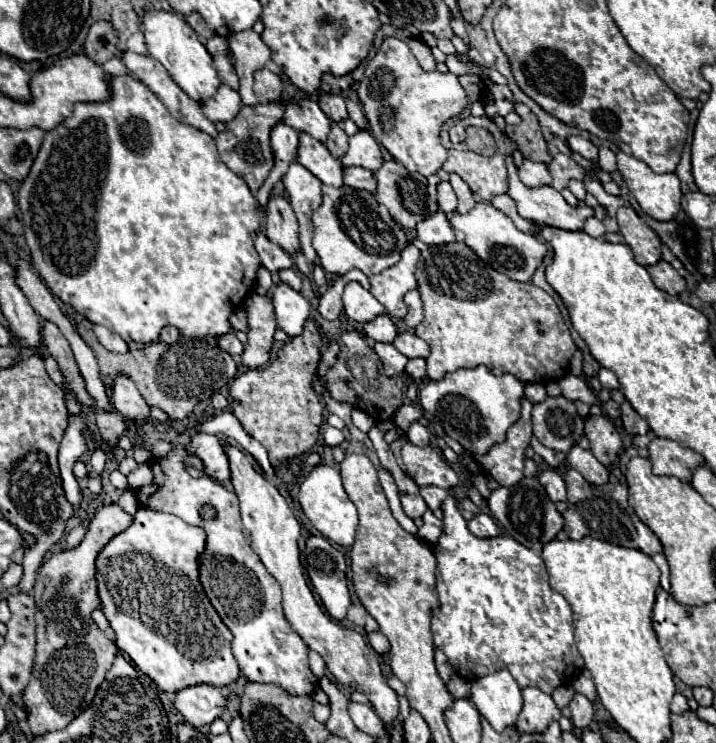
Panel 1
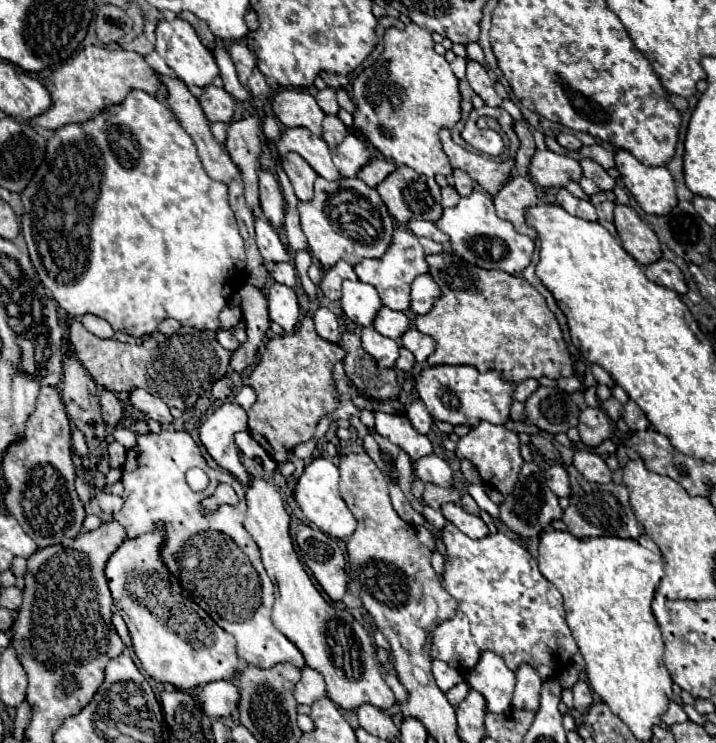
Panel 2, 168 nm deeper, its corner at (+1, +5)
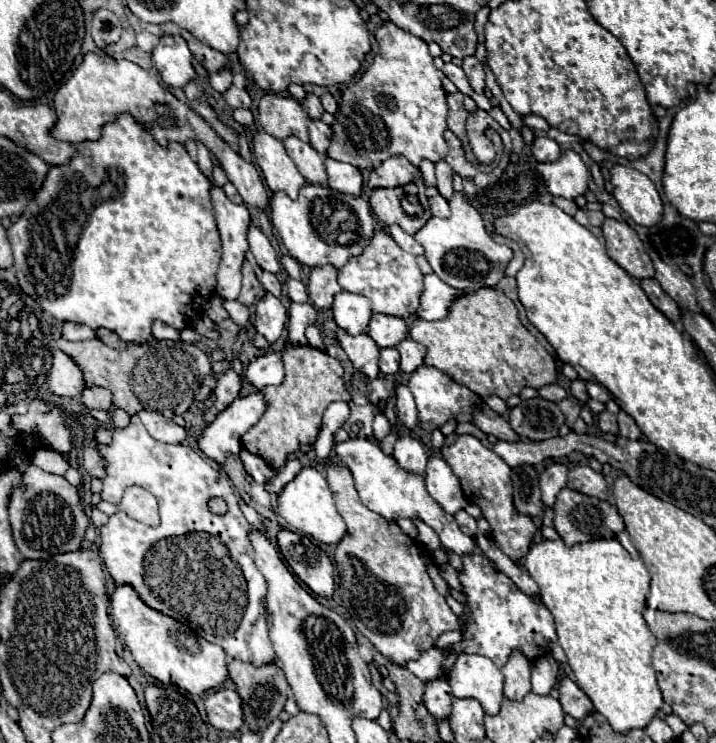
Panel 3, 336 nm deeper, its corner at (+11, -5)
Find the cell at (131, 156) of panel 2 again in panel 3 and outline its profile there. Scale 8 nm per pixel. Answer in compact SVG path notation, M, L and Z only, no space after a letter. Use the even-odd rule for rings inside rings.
M119 114L113 122L105 124L99 140L85 140L85 142L75 144L73 148L75 148L75 154L67 164L49 166L49 174L45 176L43 186L29 200L25 212L7 230L7 238L11 242L13 258L15 258L15 274L17 274L21 290L25 294L29 294L33 300L37 300L41 304L41 308L47 310L53 318L57 318L61 322L67 322L67 320L81 322L93 330L103 326L103 328L117 332L121 336L121 340L125 340L125 342L135 342L135 344L147 342L151 336L153 320L161 320L179 332L189 328L191 320L201 314L203 306L207 304L207 300L213 296L213 292L217 288L217 270L219 270L219 262L223 256L221 238L219 238L219 232L215 226L213 206L209 200L211 184L209 184L207 176L199 170L199 166L187 154L183 144L169 142L167 146L161 146L155 140L153 132L143 122L137 122L131 114Z

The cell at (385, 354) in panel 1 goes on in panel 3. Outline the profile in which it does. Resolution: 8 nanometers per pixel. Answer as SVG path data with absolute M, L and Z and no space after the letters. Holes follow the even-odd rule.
M339 328L337 340L359 372L363 372L369 378L379 376L379 346L367 334L349 336L345 330Z

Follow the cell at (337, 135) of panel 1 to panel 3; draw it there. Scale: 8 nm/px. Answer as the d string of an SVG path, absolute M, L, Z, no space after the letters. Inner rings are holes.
M311 120L309 132L311 132L309 144L311 144L321 156L325 156L327 150L329 150L329 144L331 144L331 136L333 136L331 128L329 128L327 124L323 124L321 120Z

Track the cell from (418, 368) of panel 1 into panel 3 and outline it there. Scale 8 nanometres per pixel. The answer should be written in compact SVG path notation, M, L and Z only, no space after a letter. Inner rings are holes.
M383 348L381 350L379 370L383 374L395 374L399 370L399 352L395 348Z

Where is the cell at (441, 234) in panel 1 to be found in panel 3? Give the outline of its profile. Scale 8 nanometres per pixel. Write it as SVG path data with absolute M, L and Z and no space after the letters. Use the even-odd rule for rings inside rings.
M393 224L393 226L389 226L389 232L391 232L391 236L395 238L395 242L405 250L405 252L409 252L409 254L423 254L423 246L421 244L417 244L417 240L411 236L411 234L407 234L407 232L403 232L397 224Z

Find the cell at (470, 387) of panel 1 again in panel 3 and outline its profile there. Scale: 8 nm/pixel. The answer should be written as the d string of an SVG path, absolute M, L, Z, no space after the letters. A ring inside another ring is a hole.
M429 366L417 368L409 378L409 388L411 388L411 394L413 394L415 404L417 404L419 422L427 432L441 428L449 420L473 422L475 410L481 408L481 398L477 398L467 386L455 382L449 374L445 374L437 368L429 368Z

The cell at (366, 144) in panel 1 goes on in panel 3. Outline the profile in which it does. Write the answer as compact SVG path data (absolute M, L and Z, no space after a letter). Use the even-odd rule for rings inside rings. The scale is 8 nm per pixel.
M333 158L325 160L325 168L327 168L327 176L329 176L329 186L337 192L345 192L351 196L359 196L361 188L363 188L363 178L361 178L361 170L355 168L353 164L345 164Z

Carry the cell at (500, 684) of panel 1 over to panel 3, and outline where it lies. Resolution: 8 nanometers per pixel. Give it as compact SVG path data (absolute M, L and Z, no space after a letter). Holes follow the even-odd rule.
M461 654L447 674L455 698L475 698L487 716L495 716L503 702L503 674L485 656Z

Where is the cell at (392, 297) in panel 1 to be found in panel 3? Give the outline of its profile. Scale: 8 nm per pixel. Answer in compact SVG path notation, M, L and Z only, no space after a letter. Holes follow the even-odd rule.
M379 230L373 236L369 248L339 270L339 286L347 292L361 294L371 300L371 310L377 314L409 318L419 306L419 294L423 288L423 272L419 270L415 256L405 252L387 232Z

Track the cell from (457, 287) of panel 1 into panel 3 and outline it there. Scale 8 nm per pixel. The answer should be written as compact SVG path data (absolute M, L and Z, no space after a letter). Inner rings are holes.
M479 288L457 296L443 320L413 320L409 336L427 348L425 366L439 368L481 398L499 396L507 400L525 386L541 388L557 384L557 366L553 356L521 324L519 310L509 296L495 288Z

